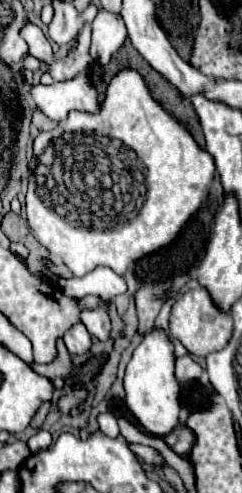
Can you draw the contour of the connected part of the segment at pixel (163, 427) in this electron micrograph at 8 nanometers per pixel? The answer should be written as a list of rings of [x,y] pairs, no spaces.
[[[151,329],[135,349],[125,371],[125,407],[151,435],[165,437],[179,423],[179,383],[175,381],[173,369],[175,355],[169,337],[161,329]]]

